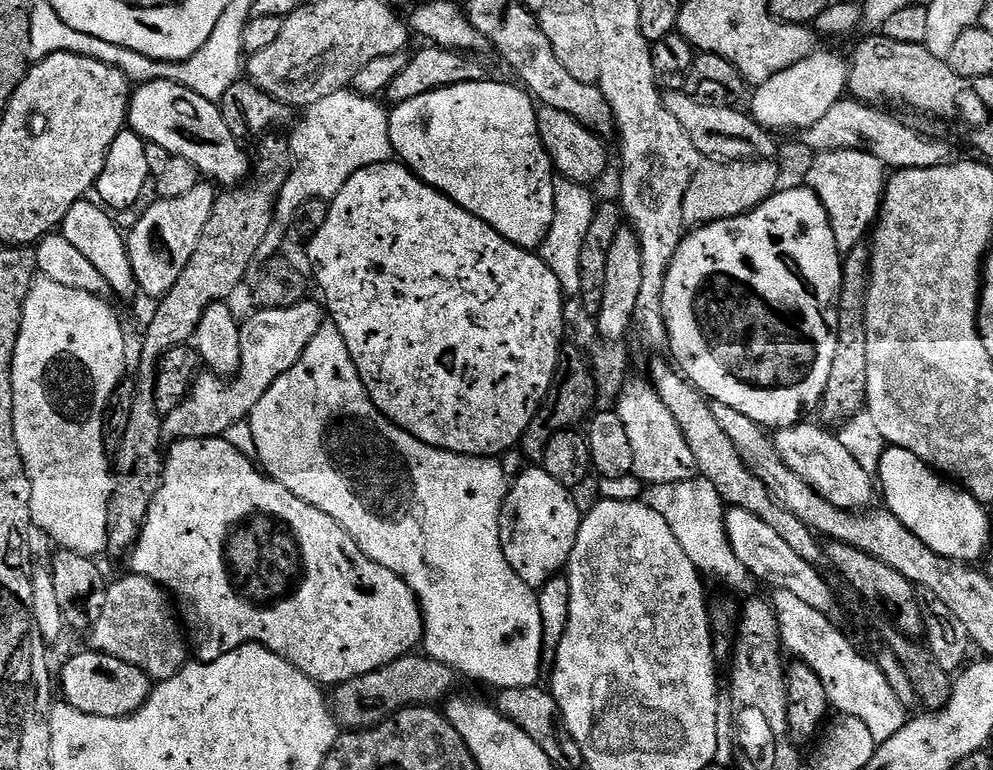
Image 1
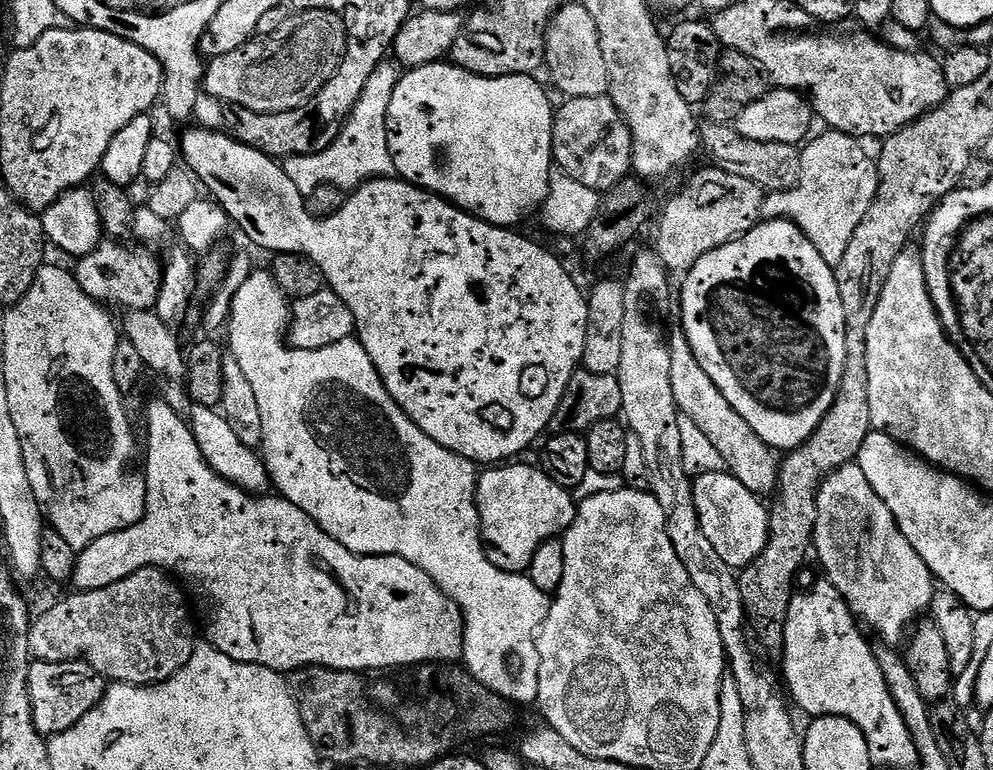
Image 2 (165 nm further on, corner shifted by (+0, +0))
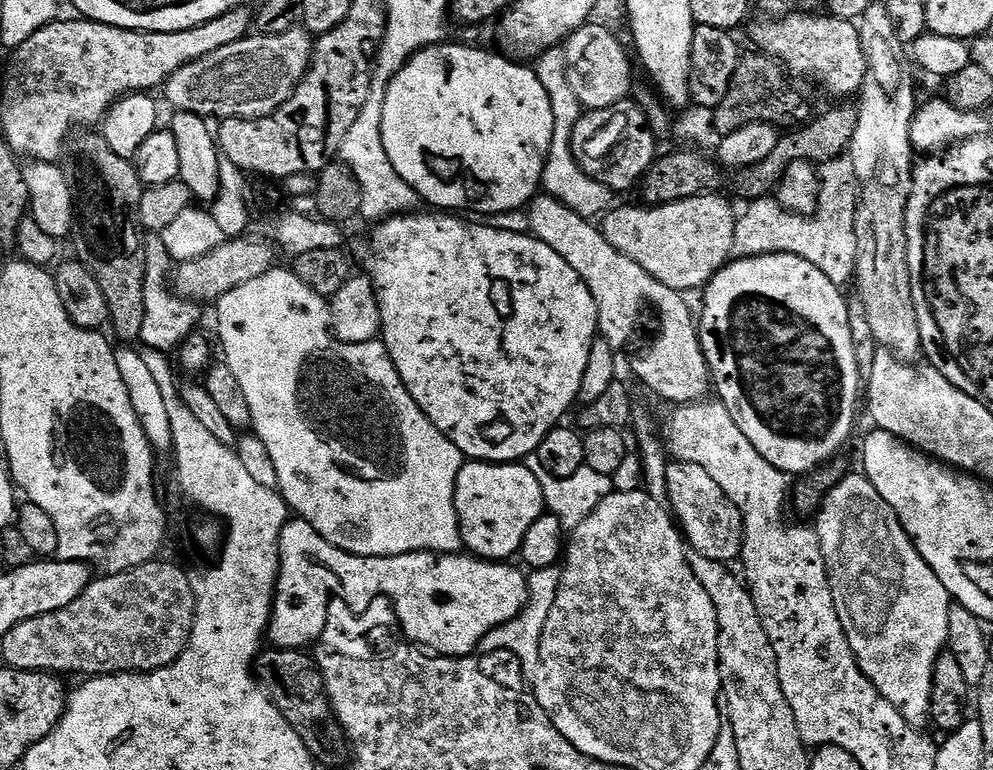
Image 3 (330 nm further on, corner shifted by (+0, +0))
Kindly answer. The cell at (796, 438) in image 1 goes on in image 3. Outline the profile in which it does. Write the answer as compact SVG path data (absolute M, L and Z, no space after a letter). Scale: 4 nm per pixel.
M845 475L843 480L838 481L829 490L828 495L824 497L824 503L820 506L820 511L814 517L814 527L818 534L818 542L822 546L830 590L834 594L834 610L838 610L838 622L842 622L842 630L850 642L850 650L854 654L856 665L862 670L862 674L866 674L866 678L878 690L878 694L882 694L882 698L886 698L886 702L890 702L890 706L894 706L894 710L898 710L898 714L902 714L902 718L906 718L906 722L924 726L924 723L927 725L930 720L928 711L930 710L930 694L934 678L934 662L938 662L940 653L945 651L948 646L950 606L954 601L952 595L946 590L946 586L942 586L942 582L938 582L938 574L934 574L934 570L930 570L930 566L922 558L922 554L918 554L914 542L906 534L906 530L898 518L898 514L894 514L894 510L890 510L886 498L882 498L882 494L878 494L878 490L874 490L874 486L867 476L852 475Z

